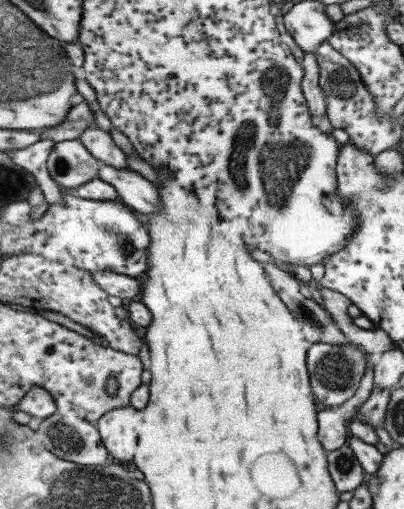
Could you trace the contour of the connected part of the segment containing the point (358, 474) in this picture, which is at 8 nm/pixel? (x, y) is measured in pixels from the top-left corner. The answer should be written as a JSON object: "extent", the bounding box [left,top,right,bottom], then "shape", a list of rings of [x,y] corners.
{"extent":[325,446,364,493],"shape":[[[348,446],[325,451],[329,476],[338,493],[353,492],[363,483],[364,473]]]}

